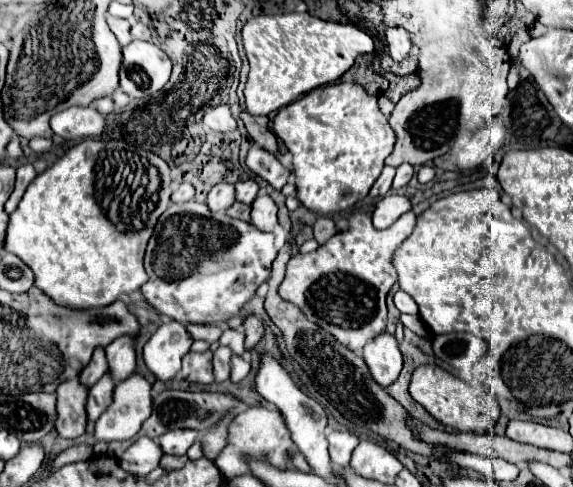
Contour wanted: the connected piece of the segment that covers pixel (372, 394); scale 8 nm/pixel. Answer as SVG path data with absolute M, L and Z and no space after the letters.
M287 242L279 250L277 260L273 262L273 272L271 272L271 278L269 278L269 290L267 290L267 296L265 296L265 312L281 328L289 356L311 378L317 392L323 398L327 398L343 414L345 420L351 420L353 424L363 426L363 428L367 428L367 430L371 430L371 432L375 432L375 434L379 434L387 440L393 440L409 452L415 452L415 454L421 454L421 456L427 456L427 458L439 458L439 460L443 460L451 452L455 452L449 446L427 444L421 438L415 438L413 430L407 426L407 410L403 410L403 406L399 406L395 402L395 398L391 398L377 382L373 382L371 374L367 376L367 364L363 362L363 358L357 356L355 352L351 352L349 348L341 346L327 330L321 330L319 326L309 322L297 306L279 298L277 286L283 282L283 274L285 274L285 266L287 266L289 258L291 258L291 246Z

